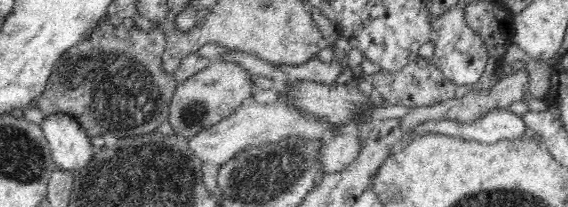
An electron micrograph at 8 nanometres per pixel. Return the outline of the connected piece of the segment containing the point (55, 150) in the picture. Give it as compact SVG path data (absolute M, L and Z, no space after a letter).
M58 112L46 116L39 126L58 168L74 173L90 163L93 145L75 118Z

